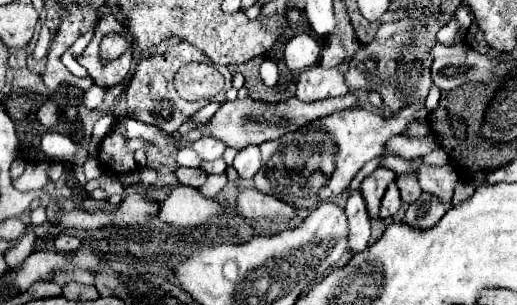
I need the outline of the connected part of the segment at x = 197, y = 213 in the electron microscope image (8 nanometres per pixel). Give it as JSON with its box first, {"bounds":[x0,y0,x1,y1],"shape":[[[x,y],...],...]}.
{"bounds":[158,186,222,228],"shape":[[[174,186],[170,190],[168,200],[160,202],[160,214],[158,218],[162,222],[170,222],[182,228],[204,224],[206,220],[212,220],[222,214],[222,206],[214,200],[204,198],[198,194],[196,188],[190,186]]]}

